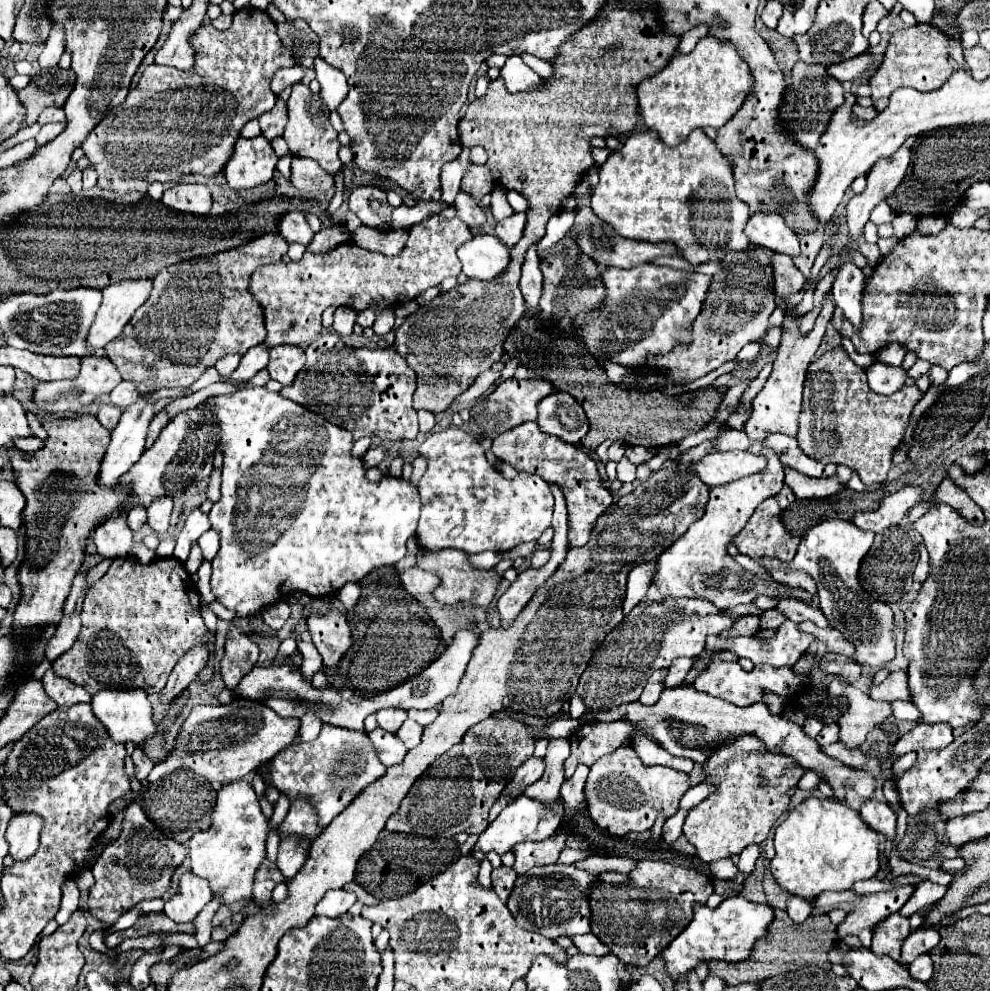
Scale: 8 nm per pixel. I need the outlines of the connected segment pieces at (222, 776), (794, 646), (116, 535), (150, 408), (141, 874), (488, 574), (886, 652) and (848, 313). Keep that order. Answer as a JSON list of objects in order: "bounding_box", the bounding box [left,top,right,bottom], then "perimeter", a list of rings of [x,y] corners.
[{"bounding_box":[146,699,300,783],"perimeter":[[[238,699],[230,705],[198,705],[178,735],[176,749],[166,761],[158,763],[146,777],[150,783],[180,769],[182,765],[204,775],[208,781],[230,783],[256,771],[260,763],[270,761],[280,749],[292,745],[298,737],[300,719],[282,719],[262,703]]]},{"bounding_box":[708,621,812,667],"perimeter":[[[784,621],[776,633],[776,637],[768,641],[758,641],[756,637],[734,637],[722,639],[718,635],[708,637],[708,649],[734,651],[738,657],[750,659],[754,665],[768,663],[772,667],[790,667],[794,665],[812,643],[812,635],[796,629],[794,621]]]},{"bounding_box":[92,515,156,563],"perimeter":[[[114,515],[110,521],[102,523],[92,537],[96,553],[104,559],[118,557],[136,557],[140,563],[150,563],[156,559],[156,553],[144,545],[136,545],[132,531],[126,525],[126,515]]]},{"bounding_box":[98,395,154,487],"perimeter":[[[140,395],[140,399],[122,411],[122,419],[116,425],[116,429],[112,431],[112,439],[110,445],[104,453],[104,459],[100,463],[100,471],[98,471],[98,485],[100,487],[114,487],[118,483],[118,479],[130,471],[130,467],[140,459],[140,455],[144,453],[144,439],[146,439],[146,429],[150,425],[154,417],[154,403],[146,401],[146,395]]]},{"bounding_box":[86,805,188,927],"perimeter":[[[130,805],[126,809],[124,829],[120,837],[114,843],[106,845],[104,853],[92,867],[96,885],[90,891],[86,907],[92,913],[92,917],[112,927],[120,919],[120,915],[132,909],[138,901],[160,899],[170,891],[174,869],[184,863],[188,851],[182,843],[166,843],[166,839],[168,837],[162,835],[154,827],[154,823],[144,815],[140,805]]]},{"bounding_box":[418,549,502,607],"perimeter":[[[444,549],[438,553],[418,553],[418,567],[426,571],[434,571],[440,575],[442,583],[432,593],[432,597],[442,605],[456,605],[456,603],[472,603],[486,607],[496,597],[496,591],[502,583],[502,575],[494,573],[494,569],[474,569],[472,563],[468,563],[468,553],[458,549]]]},{"bounding_box":[788,521,896,669],"perimeter":[[[822,521],[812,527],[800,547],[794,563],[788,569],[802,569],[816,579],[820,611],[828,619],[830,627],[838,629],[846,641],[854,645],[852,659],[876,669],[888,667],[896,657],[896,635],[894,635],[894,611],[888,603],[872,599],[858,581],[858,569],[874,541],[872,531],[862,531],[850,521]]]},{"bounding_box":[832,263,862,327],"perimeter":[[[844,263],[838,269],[838,277],[832,287],[836,307],[842,309],[844,317],[850,319],[854,327],[862,327],[862,281],[862,271],[852,263]]]}]

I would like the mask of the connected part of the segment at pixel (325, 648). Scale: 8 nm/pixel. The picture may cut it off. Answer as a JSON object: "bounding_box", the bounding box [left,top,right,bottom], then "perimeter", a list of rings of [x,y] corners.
{"bounding_box":[308,611,352,667],"perimeter":[[[330,611],[324,617],[312,615],[308,621],[308,631],[318,653],[324,659],[324,667],[338,667],[344,653],[352,647],[352,633],[342,613]]]}

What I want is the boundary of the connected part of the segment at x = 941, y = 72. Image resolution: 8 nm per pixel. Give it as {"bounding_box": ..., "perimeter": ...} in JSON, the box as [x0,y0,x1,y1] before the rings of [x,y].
{"bounding_box":[870,25,954,111],"perimeter":[[[914,25],[914,27],[902,29],[890,39],[890,45],[884,55],[884,63],[870,81],[874,107],[882,111],[884,105],[888,103],[890,93],[900,87],[914,87],[918,91],[934,91],[942,87],[942,83],[946,83],[946,79],[953,73],[954,63],[948,53],[948,40],[942,31],[936,29],[934,25]]]}

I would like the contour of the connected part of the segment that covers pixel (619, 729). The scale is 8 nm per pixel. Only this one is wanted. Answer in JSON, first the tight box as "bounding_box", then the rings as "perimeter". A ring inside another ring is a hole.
{"bounding_box":[564,721,634,779],"perimeter":[[[624,721],[582,725],[570,735],[572,753],[564,761],[564,779],[570,779],[580,763],[594,765],[600,757],[610,755],[626,743],[632,743],[632,737],[634,729]]]}

